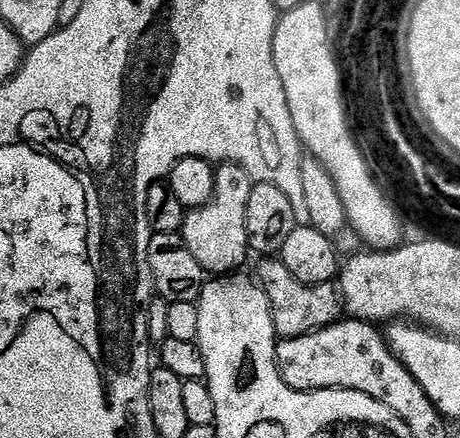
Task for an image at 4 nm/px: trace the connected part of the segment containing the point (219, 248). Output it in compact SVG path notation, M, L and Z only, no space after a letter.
M221 164L216 169L214 195L208 204L187 210L182 236L190 255L202 263L205 274L232 275L250 258L248 236L246 235L246 207L250 204L253 179L245 169L237 165Z

